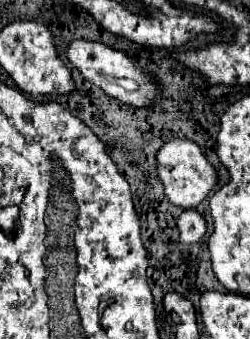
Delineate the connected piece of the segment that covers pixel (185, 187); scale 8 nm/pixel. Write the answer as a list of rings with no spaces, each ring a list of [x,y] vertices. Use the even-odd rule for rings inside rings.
[[[172,140],[166,142],[158,152],[158,174],[164,182],[164,194],[174,206],[180,208],[196,208],[218,182],[218,174],[214,166],[206,160],[200,146],[190,140]]]

